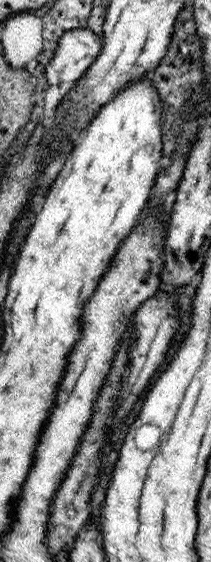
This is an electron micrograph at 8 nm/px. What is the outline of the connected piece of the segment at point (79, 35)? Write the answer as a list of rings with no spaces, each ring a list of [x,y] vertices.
[[[88,26],[64,32],[55,55],[45,68],[45,77],[49,84],[60,86],[64,82],[78,82],[97,60],[102,43],[98,33]]]

